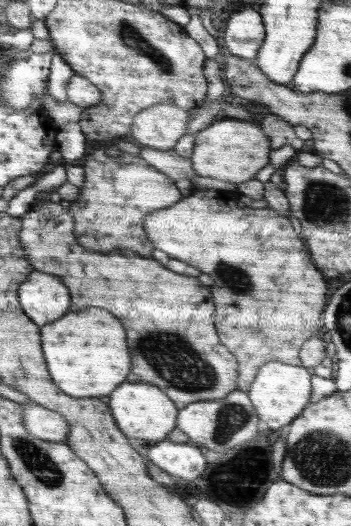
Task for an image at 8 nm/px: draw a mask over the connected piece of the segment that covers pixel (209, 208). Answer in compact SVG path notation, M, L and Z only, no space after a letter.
M213 188L194 189L189 197L185 197L185 200L179 201L177 205L153 211L149 216L145 216L144 227L149 241L153 241L157 249L189 265L197 265L201 271L213 277L215 285L211 289L215 295L213 301L217 311L215 313L217 335L224 346L229 345L227 349L233 349L232 354L241 363L240 377L237 381L240 382L239 390L245 390L247 393L265 362L280 361L301 366L299 350L303 343L315 334L326 337L325 327L321 325L324 325L324 311L329 305L329 297L333 295L333 285L329 285L329 277L321 275L321 271L315 267L312 254L307 251L305 239L293 228L293 221L289 220L288 214L277 213L271 208L249 209L238 200L238 196L237 192Z

